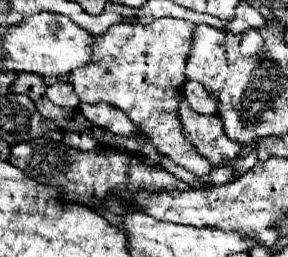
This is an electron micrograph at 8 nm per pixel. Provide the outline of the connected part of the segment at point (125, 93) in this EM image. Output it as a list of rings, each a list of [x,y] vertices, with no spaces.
[[[159,18],[151,24],[117,24],[105,34],[93,36],[93,60],[69,74],[77,96],[85,104],[111,104],[123,110],[131,122],[141,126],[157,150],[177,166],[195,176],[209,174],[209,162],[197,154],[181,132],[177,104],[181,102],[181,86],[185,86],[185,62],[191,50],[193,22]]]

